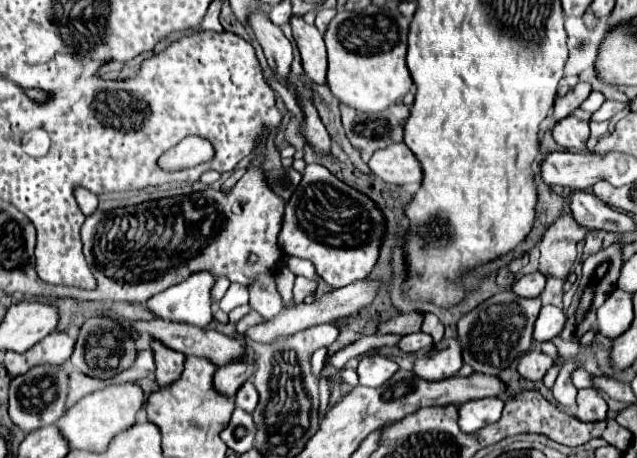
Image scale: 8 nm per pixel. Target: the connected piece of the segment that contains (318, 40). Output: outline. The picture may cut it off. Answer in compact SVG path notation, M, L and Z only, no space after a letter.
M292 16L290 22L306 78L314 84L326 84L326 46L322 34L316 26L308 26L300 16Z

